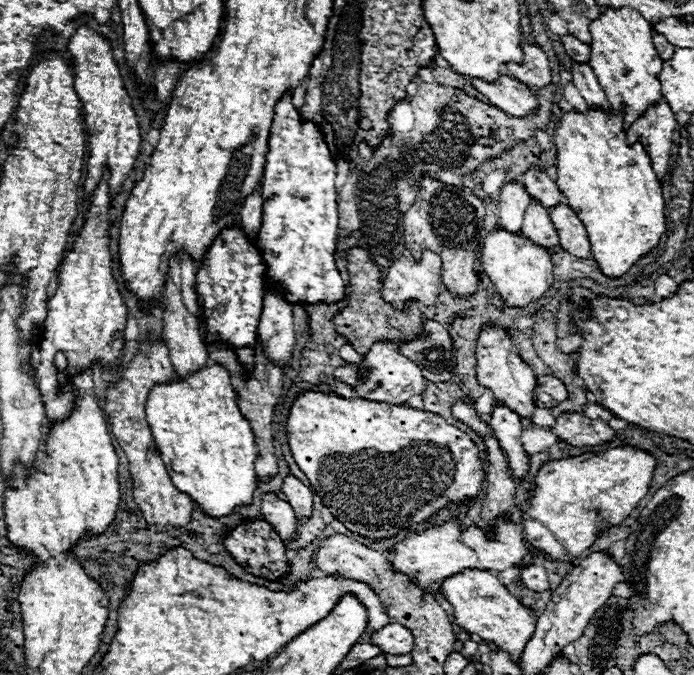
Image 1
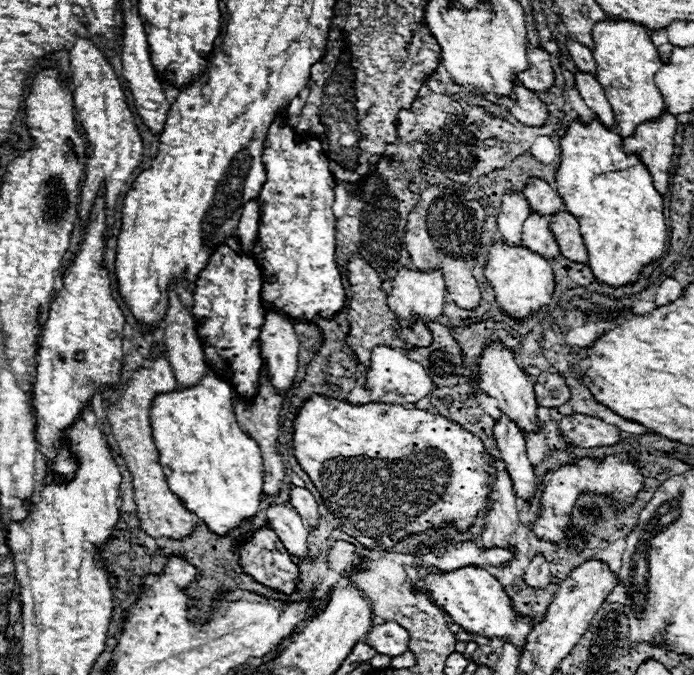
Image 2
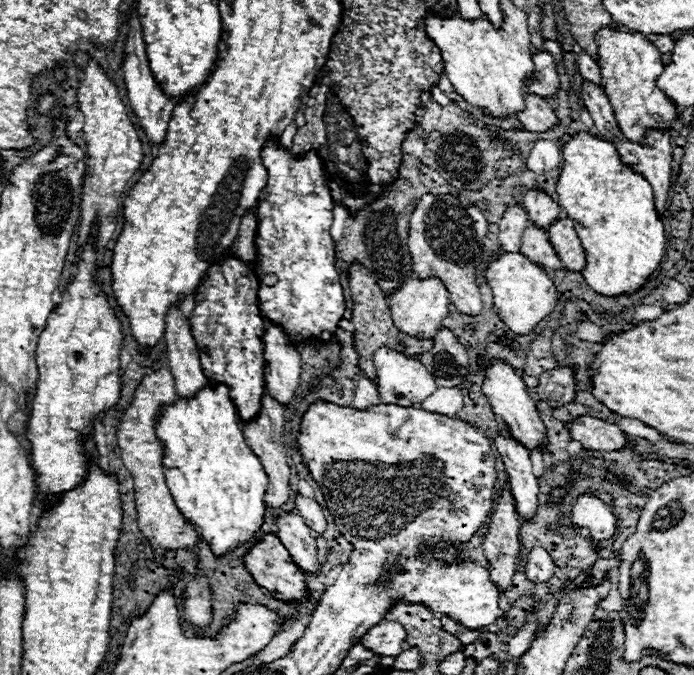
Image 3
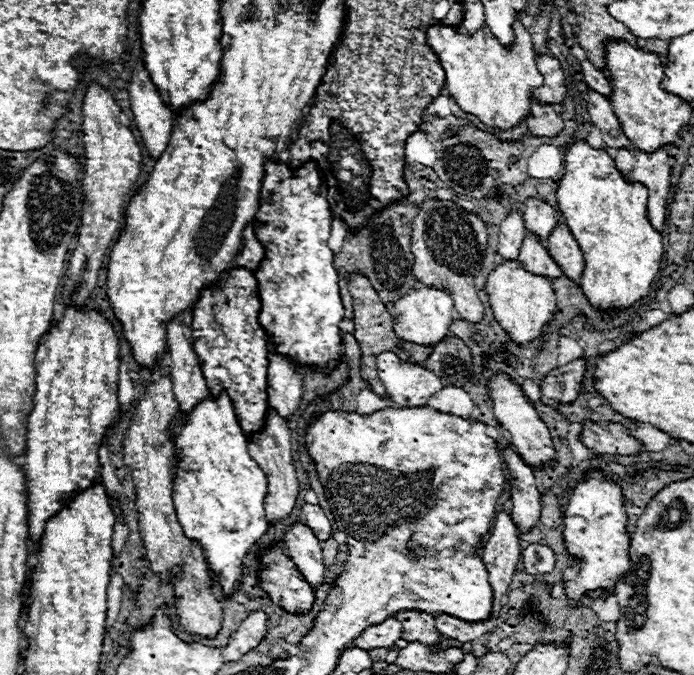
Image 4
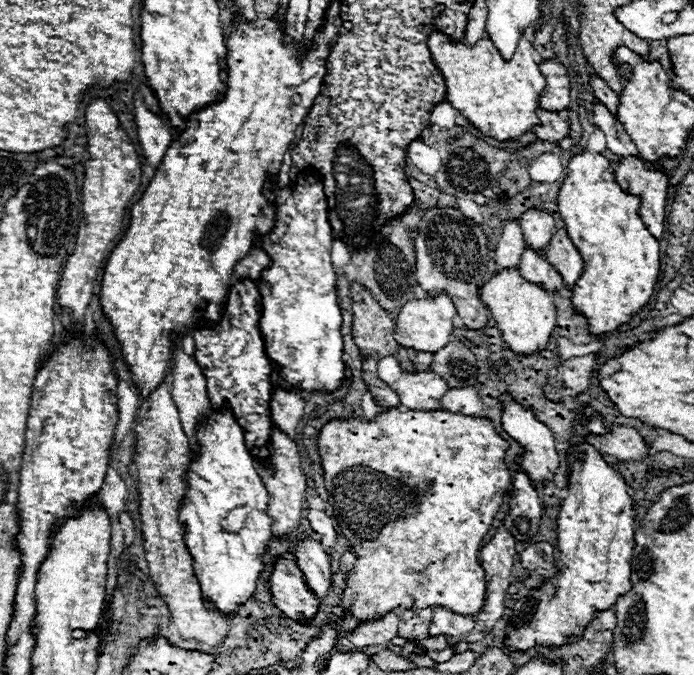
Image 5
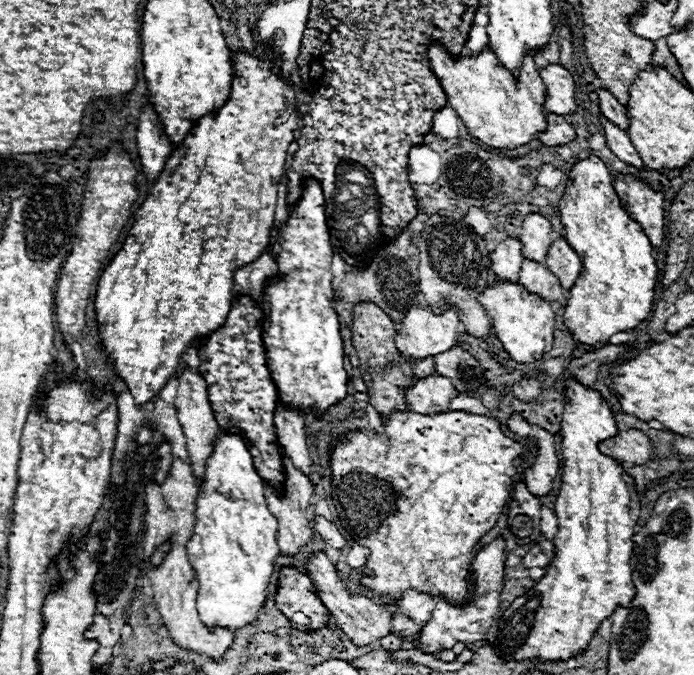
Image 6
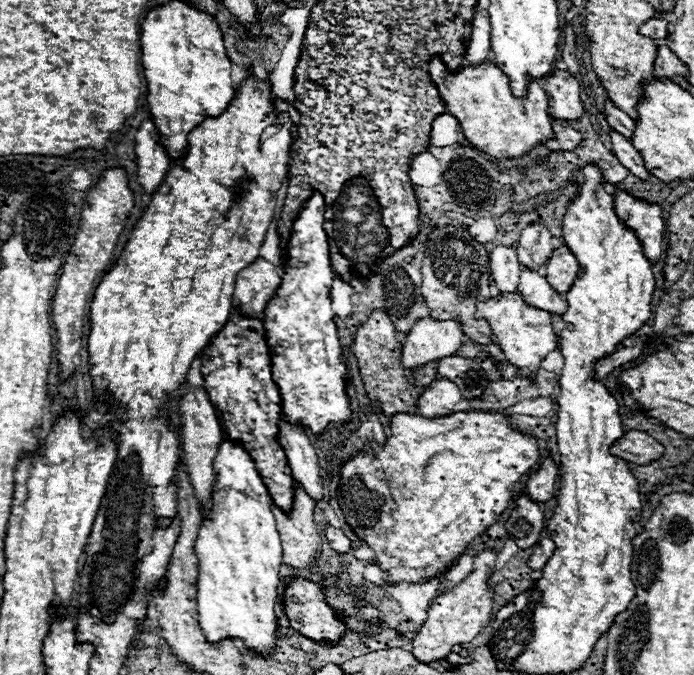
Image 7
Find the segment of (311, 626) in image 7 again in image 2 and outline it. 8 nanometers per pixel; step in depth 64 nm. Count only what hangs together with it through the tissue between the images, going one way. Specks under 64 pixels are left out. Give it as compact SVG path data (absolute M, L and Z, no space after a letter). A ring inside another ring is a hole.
M270 528L256 530L254 536L240 548L240 554L240 566L246 574L252 574L256 582L282 594L292 594L296 590L300 570Z

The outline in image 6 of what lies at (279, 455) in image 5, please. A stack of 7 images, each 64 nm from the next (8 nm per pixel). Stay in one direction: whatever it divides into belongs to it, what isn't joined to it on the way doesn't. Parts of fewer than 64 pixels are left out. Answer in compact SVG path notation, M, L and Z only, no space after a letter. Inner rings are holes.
M284 456L284 470L286 470L286 496L282 498L276 490L272 490L268 484L264 488L266 492L266 500L268 500L268 510L276 516L278 520L278 546L280 546L280 552L284 556L298 556L304 546L312 540L314 536L314 530L310 528L310 520L308 520L308 506L310 506L310 498L312 498L312 484L308 482L308 478L296 470L290 462L290 458Z

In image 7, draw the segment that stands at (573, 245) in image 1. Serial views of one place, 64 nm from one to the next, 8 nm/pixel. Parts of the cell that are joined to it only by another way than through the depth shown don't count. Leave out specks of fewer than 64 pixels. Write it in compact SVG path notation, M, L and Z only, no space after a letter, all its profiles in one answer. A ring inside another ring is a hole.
M562 244L552 252L546 264L546 278L548 282L552 282L554 290L560 290L560 294L566 294L572 288L576 274L578 274L578 260L570 252L570 248Z

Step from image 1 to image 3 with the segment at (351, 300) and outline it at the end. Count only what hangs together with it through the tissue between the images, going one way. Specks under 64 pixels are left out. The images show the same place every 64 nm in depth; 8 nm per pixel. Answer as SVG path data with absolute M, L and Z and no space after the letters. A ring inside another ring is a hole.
M354 262L348 270L348 286L352 290L352 298L354 298L354 306L352 306L352 322L354 322L354 342L356 342L356 350L360 354L360 370L364 372L366 378L370 378L376 384L376 370L372 366L372 358L374 358L374 350L388 346L390 350L396 350L408 358L416 358L418 354L424 354L432 348L432 340L416 340L410 338L408 334L402 334L400 330L396 330L396 326L392 324L392 314L390 308L386 304L386 298L382 294L382 290L376 286L374 276L358 262Z

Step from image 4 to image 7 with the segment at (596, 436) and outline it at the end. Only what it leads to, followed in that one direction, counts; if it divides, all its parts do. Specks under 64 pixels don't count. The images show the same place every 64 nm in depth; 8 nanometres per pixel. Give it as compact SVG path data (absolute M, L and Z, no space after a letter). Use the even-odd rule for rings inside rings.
M630 430L620 438L620 442L616 442L610 448L610 452L614 456L624 458L626 462L634 462L634 464L642 466L642 464L650 464L650 462L660 460L664 454L664 446L646 432Z

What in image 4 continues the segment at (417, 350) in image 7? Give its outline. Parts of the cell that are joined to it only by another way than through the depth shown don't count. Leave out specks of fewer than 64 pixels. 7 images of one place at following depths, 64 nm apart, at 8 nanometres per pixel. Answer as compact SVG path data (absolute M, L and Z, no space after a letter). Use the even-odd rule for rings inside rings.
M426 286L422 290L410 290L408 296L400 298L400 302L390 306L388 310L394 318L396 336L406 342L414 342L420 346L436 346L436 342L440 342L446 334L450 334L454 302L444 290L426 288Z

